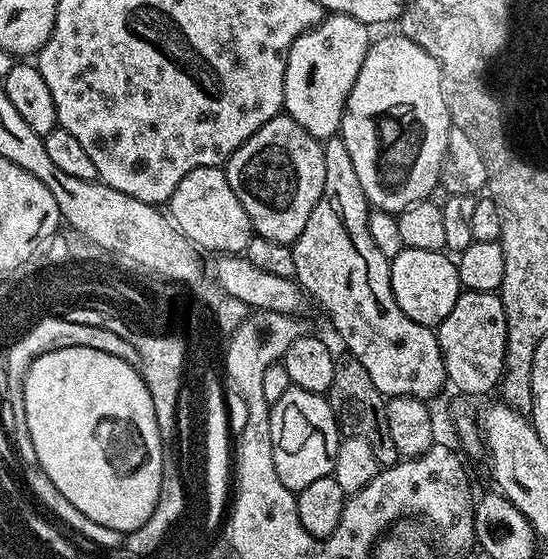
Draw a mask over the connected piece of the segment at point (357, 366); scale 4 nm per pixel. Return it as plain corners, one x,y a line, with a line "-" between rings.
349,354
343,357
343,360
341,357
335,363
332,386
328,393
330,409
334,411
334,421
338,423
343,437
364,438
364,442
372,446
372,454
378,459
379,465
382,468
391,468
399,463
400,457
392,444
392,438
389,437
386,418
387,397
372,384
368,372
364,370
364,366
357,361
357,358

